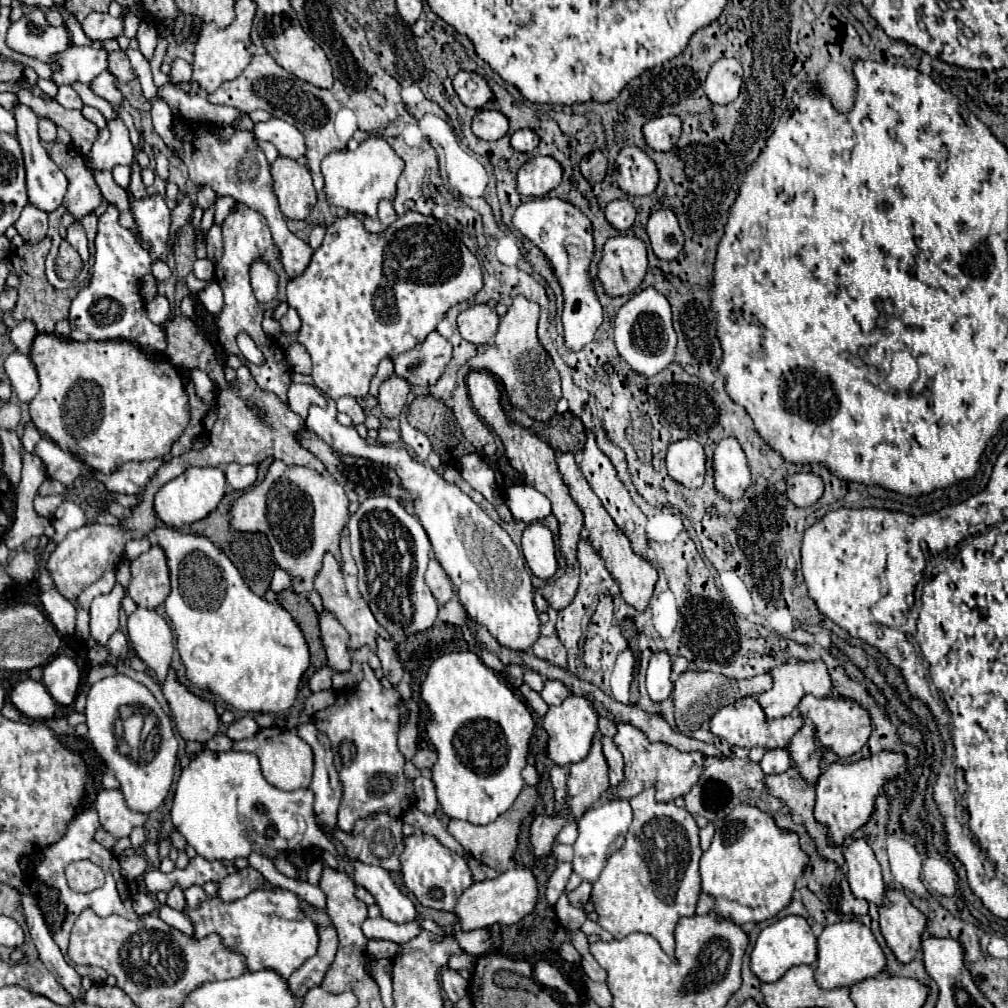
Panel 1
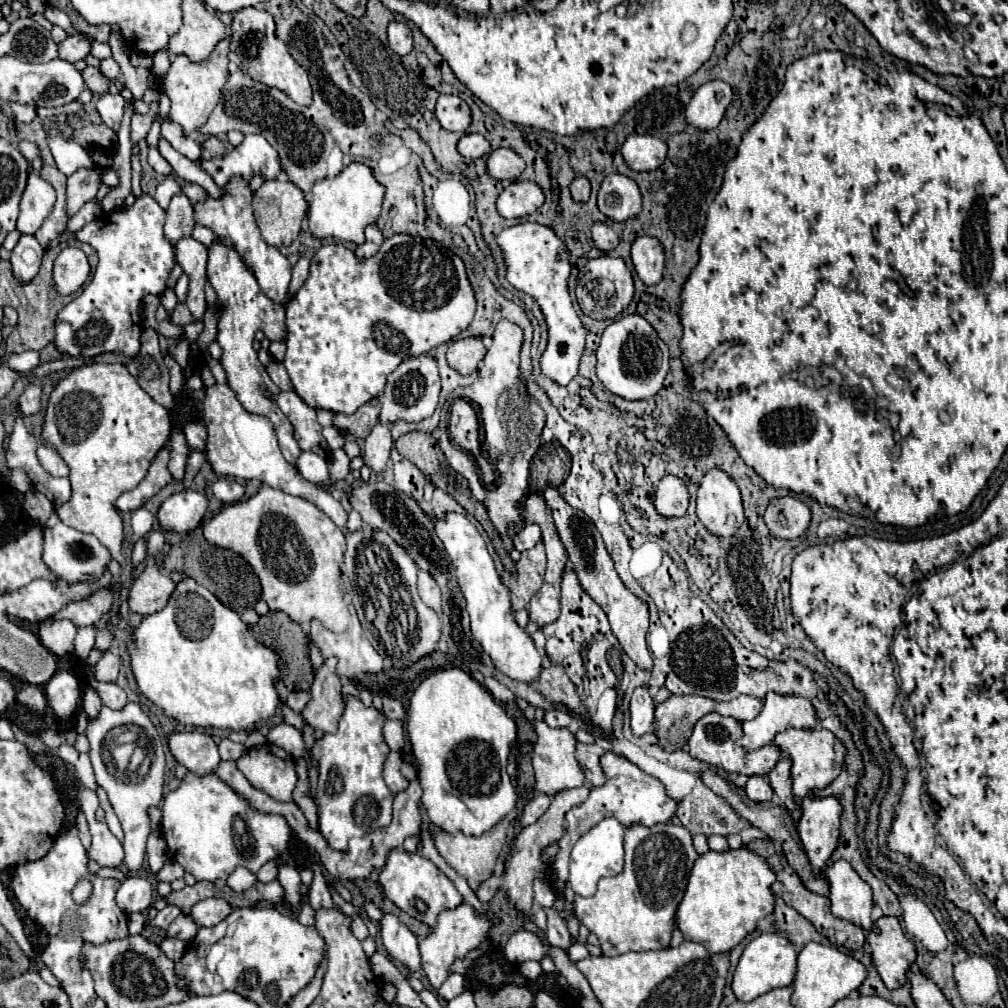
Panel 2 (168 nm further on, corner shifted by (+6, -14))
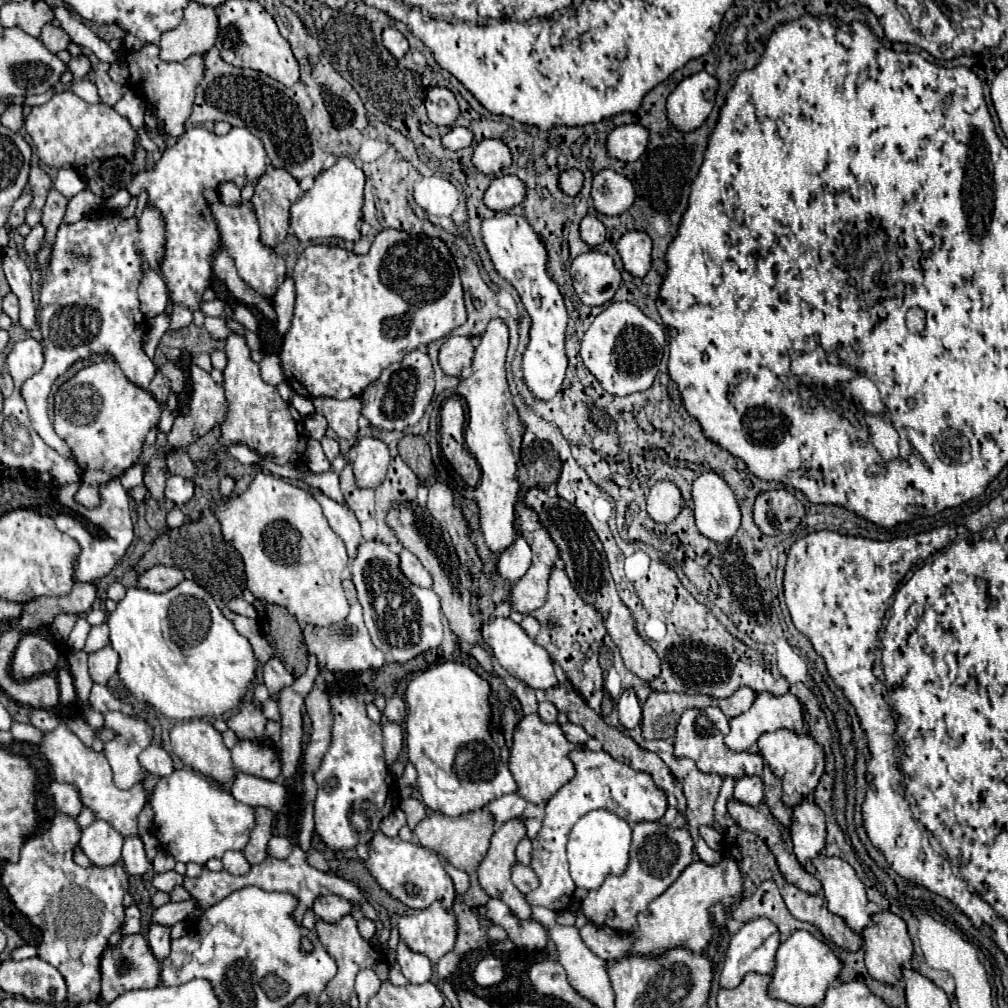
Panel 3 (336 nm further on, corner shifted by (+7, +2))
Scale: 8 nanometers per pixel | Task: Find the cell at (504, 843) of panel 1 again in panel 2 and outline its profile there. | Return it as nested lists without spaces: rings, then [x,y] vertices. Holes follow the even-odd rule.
[[[503,818],[499,824],[495,824],[489,832],[485,832],[481,836],[463,836],[463,834],[451,836],[449,832],[439,832],[439,834],[435,834],[433,840],[435,840],[435,846],[437,846],[439,854],[447,860],[447,864],[453,870],[457,870],[457,874],[461,874],[469,882],[469,886],[475,890],[483,880],[487,880],[493,874],[495,862],[501,854],[501,848],[505,844],[505,840],[507,840],[509,828],[511,828],[509,818]]]

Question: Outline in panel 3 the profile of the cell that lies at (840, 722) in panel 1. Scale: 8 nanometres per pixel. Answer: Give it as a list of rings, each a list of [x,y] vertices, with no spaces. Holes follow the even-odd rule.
[[[790,730],[766,732],[756,742],[756,754],[762,756],[764,764],[768,764],[774,776],[782,782],[782,800],[784,800],[784,806],[788,808],[794,808],[796,804],[806,800],[814,792],[824,772],[824,752],[808,734],[798,736]]]

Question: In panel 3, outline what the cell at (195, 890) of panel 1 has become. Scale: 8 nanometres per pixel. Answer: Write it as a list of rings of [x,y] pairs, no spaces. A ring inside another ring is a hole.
[[[152,924],[150,932],[148,932],[148,946],[150,946],[150,952],[156,956],[158,962],[168,958],[168,952],[170,952],[170,928]]]

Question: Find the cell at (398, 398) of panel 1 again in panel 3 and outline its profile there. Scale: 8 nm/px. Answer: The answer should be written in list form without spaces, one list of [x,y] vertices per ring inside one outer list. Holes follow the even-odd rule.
[[[362,438],[356,446],[356,454],[352,460],[356,486],[358,488],[376,488],[386,478],[386,470],[390,464],[388,448],[378,438]]]

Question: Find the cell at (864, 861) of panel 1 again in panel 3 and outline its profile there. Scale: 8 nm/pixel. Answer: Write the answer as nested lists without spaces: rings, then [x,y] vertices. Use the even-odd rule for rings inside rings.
[[[820,854],[816,860],[812,860],[812,864],[816,866],[816,876],[822,882],[822,890],[824,890],[824,898],[826,898],[828,910],[832,914],[840,916],[856,934],[860,934],[864,928],[868,928],[868,924],[872,924],[870,914],[866,912],[868,898],[866,898],[864,884],[856,876],[854,868],[848,862],[840,860],[840,858],[830,858],[830,856],[824,856],[824,854]]]

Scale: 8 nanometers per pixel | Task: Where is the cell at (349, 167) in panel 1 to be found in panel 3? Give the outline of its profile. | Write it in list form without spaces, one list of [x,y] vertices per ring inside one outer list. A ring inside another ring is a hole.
[[[338,158],[334,166],[324,170],[314,186],[290,208],[290,226],[298,240],[312,242],[324,238],[340,238],[344,242],[360,240],[362,202],[364,202],[364,172],[348,158]]]

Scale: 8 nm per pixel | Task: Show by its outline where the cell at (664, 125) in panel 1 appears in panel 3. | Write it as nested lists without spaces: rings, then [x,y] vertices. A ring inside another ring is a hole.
[[[638,124],[618,126],[610,132],[606,140],[606,148],[612,158],[622,162],[638,160],[648,146],[648,130]]]

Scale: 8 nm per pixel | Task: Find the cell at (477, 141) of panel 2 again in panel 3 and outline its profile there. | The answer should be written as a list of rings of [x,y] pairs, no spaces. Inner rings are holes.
[[[452,126],[444,136],[442,136],[442,144],[448,150],[462,150],[466,146],[472,144],[472,132],[468,128],[460,128],[460,126]]]

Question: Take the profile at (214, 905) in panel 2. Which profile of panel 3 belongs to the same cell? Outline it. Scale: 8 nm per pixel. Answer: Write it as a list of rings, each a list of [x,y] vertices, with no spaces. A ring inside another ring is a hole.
[[[188,900],[188,902],[168,902],[162,904],[160,908],[154,910],[152,914],[152,924],[160,924],[160,926],[174,926],[176,922],[182,922],[192,910],[196,910],[198,904],[196,900]]]

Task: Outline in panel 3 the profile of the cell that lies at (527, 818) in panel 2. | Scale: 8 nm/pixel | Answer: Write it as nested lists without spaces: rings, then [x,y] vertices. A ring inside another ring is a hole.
[[[516,792],[514,794],[506,794],[502,798],[496,798],[488,804],[484,804],[484,810],[488,810],[496,822],[496,826],[512,820],[512,818],[518,818],[522,816],[522,812],[526,810],[526,800],[520,798]]]

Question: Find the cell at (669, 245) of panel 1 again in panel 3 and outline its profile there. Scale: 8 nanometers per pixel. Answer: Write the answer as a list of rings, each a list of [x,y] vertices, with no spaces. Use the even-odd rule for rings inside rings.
[[[626,232],[618,242],[616,242],[616,252],[624,264],[624,270],[630,272],[632,276],[644,276],[650,270],[652,262],[652,240],[648,238],[646,232]]]

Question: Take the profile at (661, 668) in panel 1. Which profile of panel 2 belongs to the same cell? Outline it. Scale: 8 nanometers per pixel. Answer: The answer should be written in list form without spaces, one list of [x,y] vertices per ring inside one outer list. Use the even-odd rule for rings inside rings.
[[[649,686],[635,688],[631,696],[631,728],[635,736],[647,734],[653,730],[655,720],[655,700],[649,694]]]

